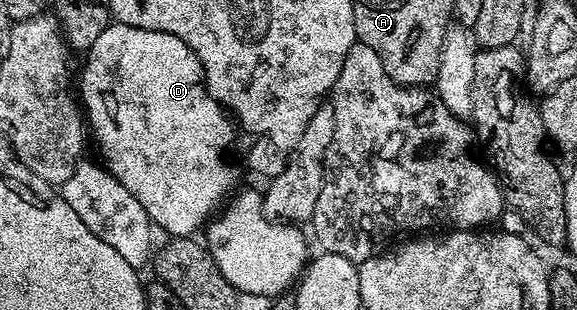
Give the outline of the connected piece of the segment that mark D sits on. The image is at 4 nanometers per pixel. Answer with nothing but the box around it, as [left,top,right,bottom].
[78,22,237,238]

